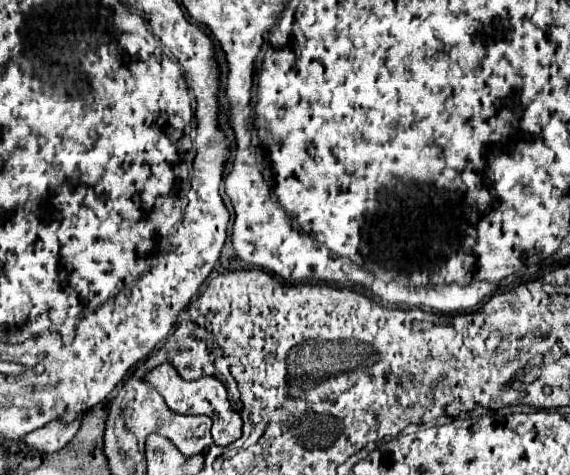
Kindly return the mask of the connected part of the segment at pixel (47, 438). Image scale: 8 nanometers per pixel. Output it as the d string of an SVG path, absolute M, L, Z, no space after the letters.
M80 418L78 422L70 422L66 426L62 426L62 422L50 422L50 426L44 426L42 430L34 430L26 434L22 440L34 450L50 454L50 452L62 450L74 438L78 428L80 428Z

